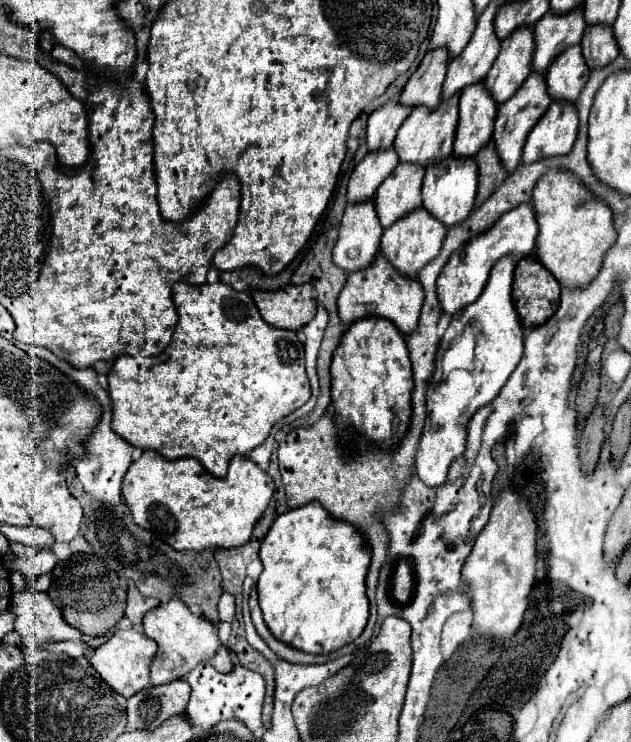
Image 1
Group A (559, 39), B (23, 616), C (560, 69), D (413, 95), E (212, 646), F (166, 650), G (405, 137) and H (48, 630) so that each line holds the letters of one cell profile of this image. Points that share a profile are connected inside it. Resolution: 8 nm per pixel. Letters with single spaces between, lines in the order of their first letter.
A
B H
C
D
E F
G

